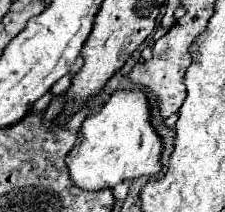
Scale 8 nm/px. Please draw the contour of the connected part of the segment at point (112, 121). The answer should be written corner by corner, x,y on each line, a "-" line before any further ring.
114,92
96,116
82,122
74,148
66,156
72,182
90,192
114,188
120,182
140,176
156,176
160,172
160,138
150,126
148,100
142,92

